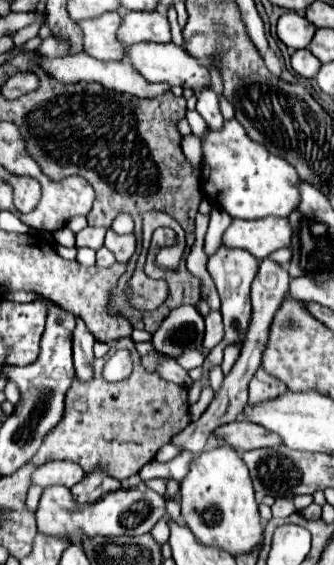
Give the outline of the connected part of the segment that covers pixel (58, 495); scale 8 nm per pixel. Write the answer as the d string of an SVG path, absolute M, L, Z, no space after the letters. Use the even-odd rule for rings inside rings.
M50 485L44 489L38 511L36 511L36 523L40 533L52 535L52 537L68 537L72 543L80 543L82 535L104 535L104 537L116 537L116 535L144 535L148 533L162 517L166 515L164 497L154 493L148 487L134 487L134 489L118 489L112 491L100 501L90 505L76 505L72 501L70 489L64 485Z

